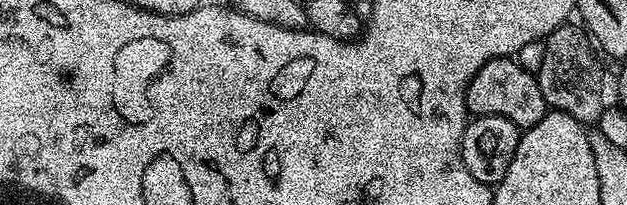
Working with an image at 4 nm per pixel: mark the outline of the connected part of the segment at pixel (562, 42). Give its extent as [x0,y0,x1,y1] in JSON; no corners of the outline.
[535,23,603,125]

